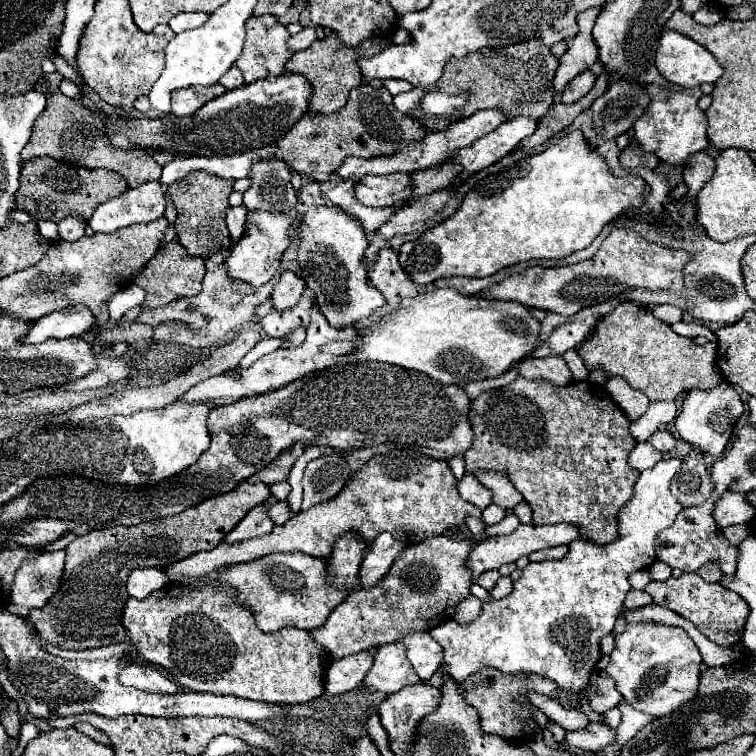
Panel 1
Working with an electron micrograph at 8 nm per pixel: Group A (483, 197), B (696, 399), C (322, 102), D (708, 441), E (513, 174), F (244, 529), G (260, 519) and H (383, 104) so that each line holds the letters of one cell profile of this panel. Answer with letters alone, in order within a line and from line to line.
A E
B D
C
F G
H

